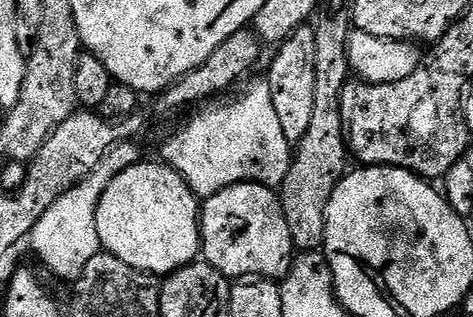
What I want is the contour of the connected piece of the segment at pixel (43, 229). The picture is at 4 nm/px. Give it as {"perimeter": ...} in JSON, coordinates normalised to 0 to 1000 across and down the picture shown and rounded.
{"perimeter":[[[256,448],[235,467],[228,486],[207,511],[207,524],[180,568],[165,574],[127,625],[85,688],[63,748],[63,773],[76,792],[76,808],[127,883],[159,890],[171,880],[182,833],[216,795],[216,773],[207,751],[207,637],[224,599],[224,587],[258,536],[277,517],[298,514],[296,467],[288,448]]]}

